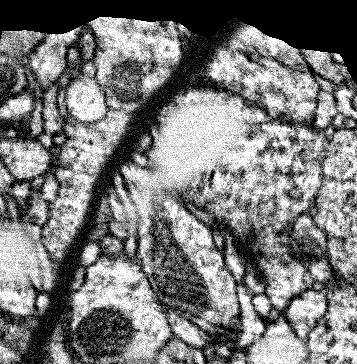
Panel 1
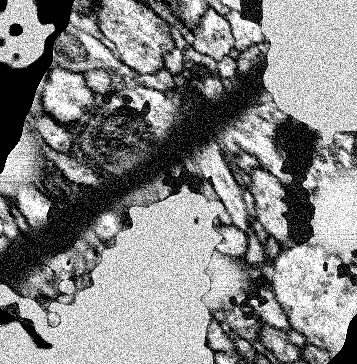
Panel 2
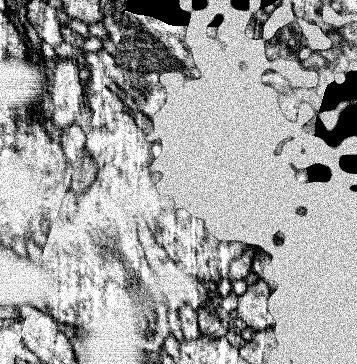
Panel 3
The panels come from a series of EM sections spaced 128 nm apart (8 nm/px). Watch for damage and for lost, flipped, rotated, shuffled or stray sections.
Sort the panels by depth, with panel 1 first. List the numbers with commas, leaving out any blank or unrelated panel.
1, 2, 3

